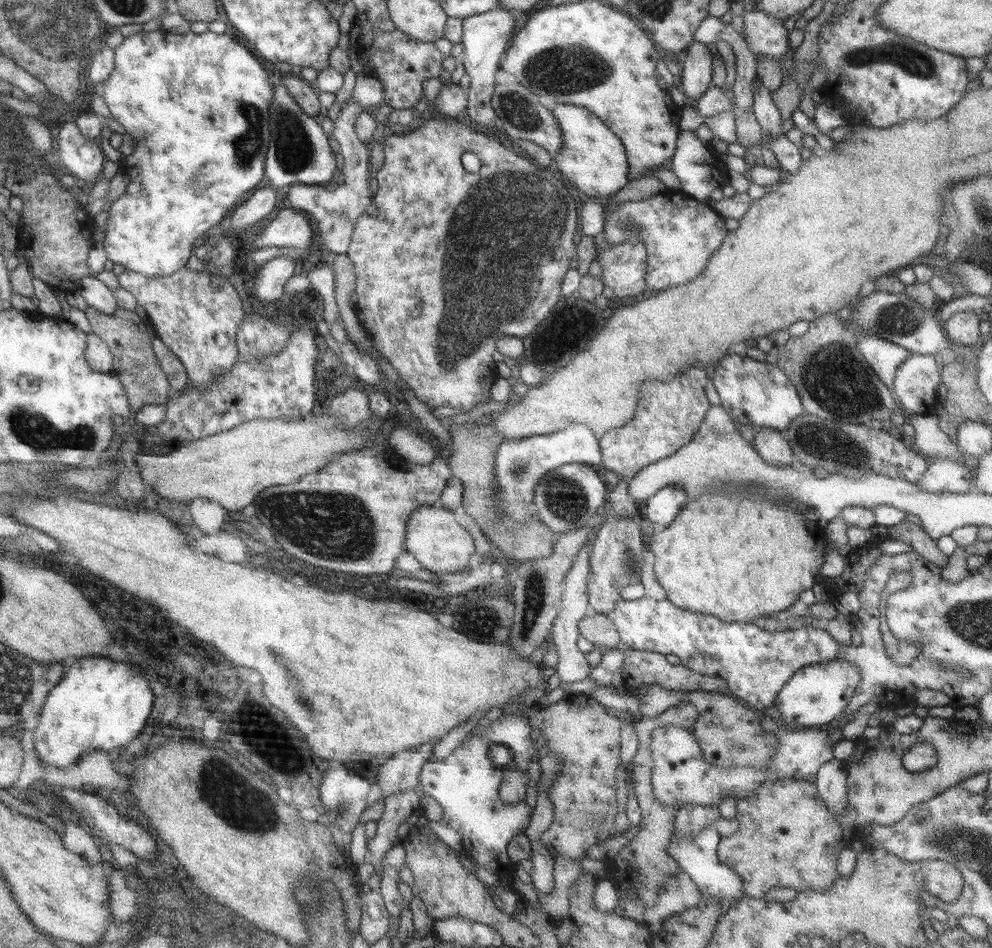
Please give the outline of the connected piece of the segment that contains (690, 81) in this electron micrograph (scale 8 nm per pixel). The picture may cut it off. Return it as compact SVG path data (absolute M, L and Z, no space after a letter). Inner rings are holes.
M692 40L687 46L687 51L678 59L681 77L677 84L691 103L699 101L699 97L712 86L711 56L705 44Z

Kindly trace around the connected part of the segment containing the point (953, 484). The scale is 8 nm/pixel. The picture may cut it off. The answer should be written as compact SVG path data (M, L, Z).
M938 458L927 465L915 483L927 492L963 493L969 491L975 476L974 466Z

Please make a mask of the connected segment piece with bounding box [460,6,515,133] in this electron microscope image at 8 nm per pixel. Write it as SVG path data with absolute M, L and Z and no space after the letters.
M497 8L488 10L487 12L471 15L462 19L462 51L464 57L462 64L464 72L471 82L469 84L469 92L467 92L467 105L465 115L471 123L470 126L475 127L476 130L487 131L487 133L496 133L493 121L495 116L491 109L491 94L495 85L495 72L500 65L501 57L507 48L510 36L513 34L513 17L515 13L504 8Z

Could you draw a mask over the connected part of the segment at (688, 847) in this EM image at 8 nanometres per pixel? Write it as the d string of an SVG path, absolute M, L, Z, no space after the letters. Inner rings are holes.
M719 817L715 822L696 832L693 836L680 836L670 839L667 854L677 863L677 866L688 874L695 883L697 890L713 901L731 900L737 902L744 895L741 877L728 866L718 862L716 847L722 838L729 836L736 828L738 822L735 818L725 820Z

